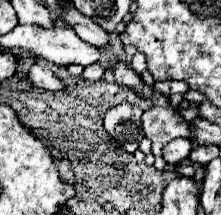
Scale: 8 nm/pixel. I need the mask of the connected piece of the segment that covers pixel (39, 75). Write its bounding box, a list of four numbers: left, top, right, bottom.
[27,62,63,90]

